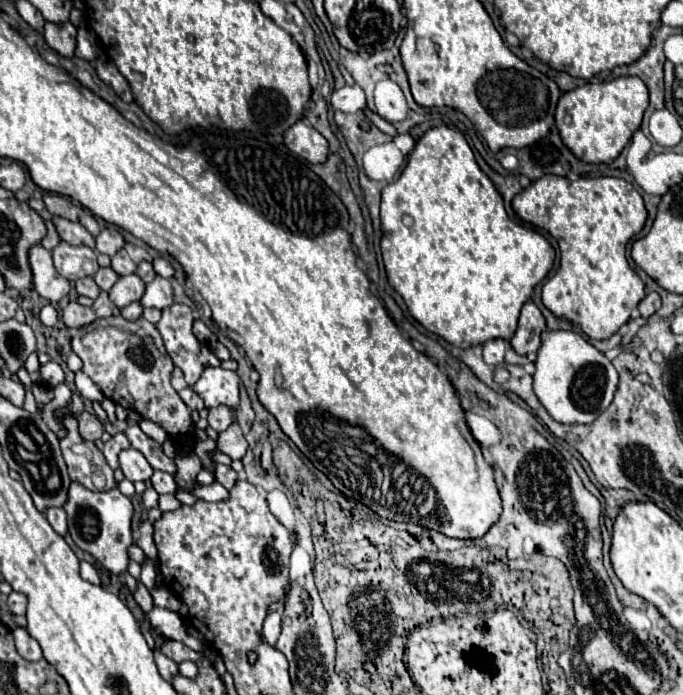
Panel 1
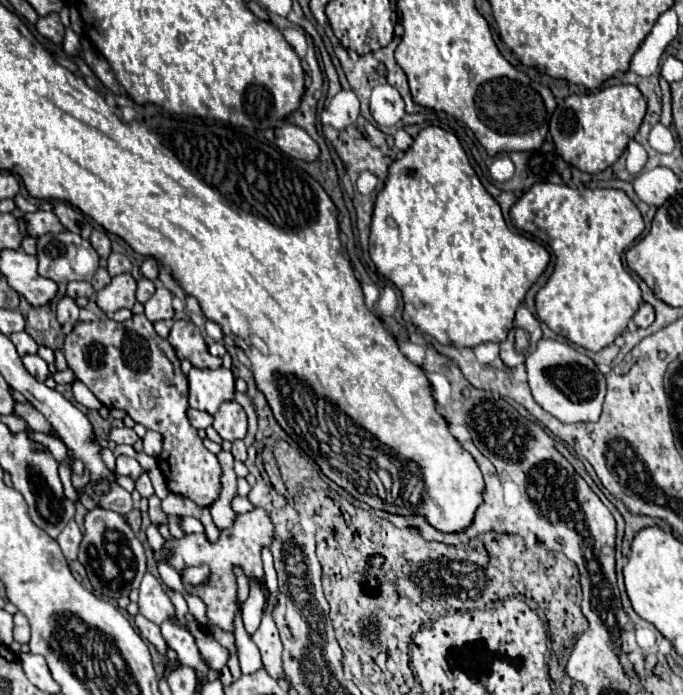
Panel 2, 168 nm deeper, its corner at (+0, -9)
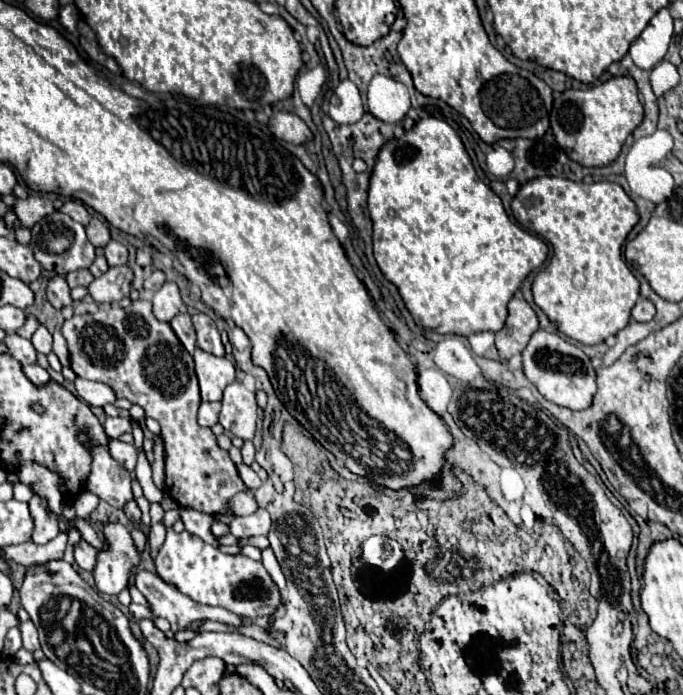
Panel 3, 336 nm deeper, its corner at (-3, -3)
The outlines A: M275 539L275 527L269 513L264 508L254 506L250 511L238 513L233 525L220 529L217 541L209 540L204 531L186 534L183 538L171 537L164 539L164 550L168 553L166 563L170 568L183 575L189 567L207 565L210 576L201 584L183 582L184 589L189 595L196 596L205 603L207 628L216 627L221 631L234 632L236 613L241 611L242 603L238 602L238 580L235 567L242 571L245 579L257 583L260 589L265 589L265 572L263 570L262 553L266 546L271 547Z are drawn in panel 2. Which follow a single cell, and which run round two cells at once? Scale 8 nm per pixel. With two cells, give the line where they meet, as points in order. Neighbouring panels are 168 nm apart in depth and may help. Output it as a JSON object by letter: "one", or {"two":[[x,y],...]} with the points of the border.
{"A":"one"}

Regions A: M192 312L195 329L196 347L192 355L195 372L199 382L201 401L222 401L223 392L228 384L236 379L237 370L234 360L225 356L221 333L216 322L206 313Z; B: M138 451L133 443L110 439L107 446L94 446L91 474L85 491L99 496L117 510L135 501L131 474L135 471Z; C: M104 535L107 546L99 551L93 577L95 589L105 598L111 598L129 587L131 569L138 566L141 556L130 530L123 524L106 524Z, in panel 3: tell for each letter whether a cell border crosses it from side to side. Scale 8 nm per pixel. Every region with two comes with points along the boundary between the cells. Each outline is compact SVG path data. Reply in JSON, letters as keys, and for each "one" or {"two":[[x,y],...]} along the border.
{"A":{"two":[[196,347],[218,356],[225,356]]},"B":{"two":[[107,446],[108,452],[129,473]]},"C":"one"}

